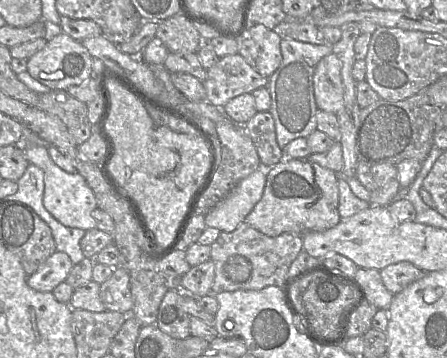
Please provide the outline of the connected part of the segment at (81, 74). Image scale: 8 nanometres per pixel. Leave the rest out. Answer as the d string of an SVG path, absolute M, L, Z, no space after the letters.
M65 33L47 41L45 47L27 60L27 72L51 90L66 91L92 77L94 59L81 42Z

